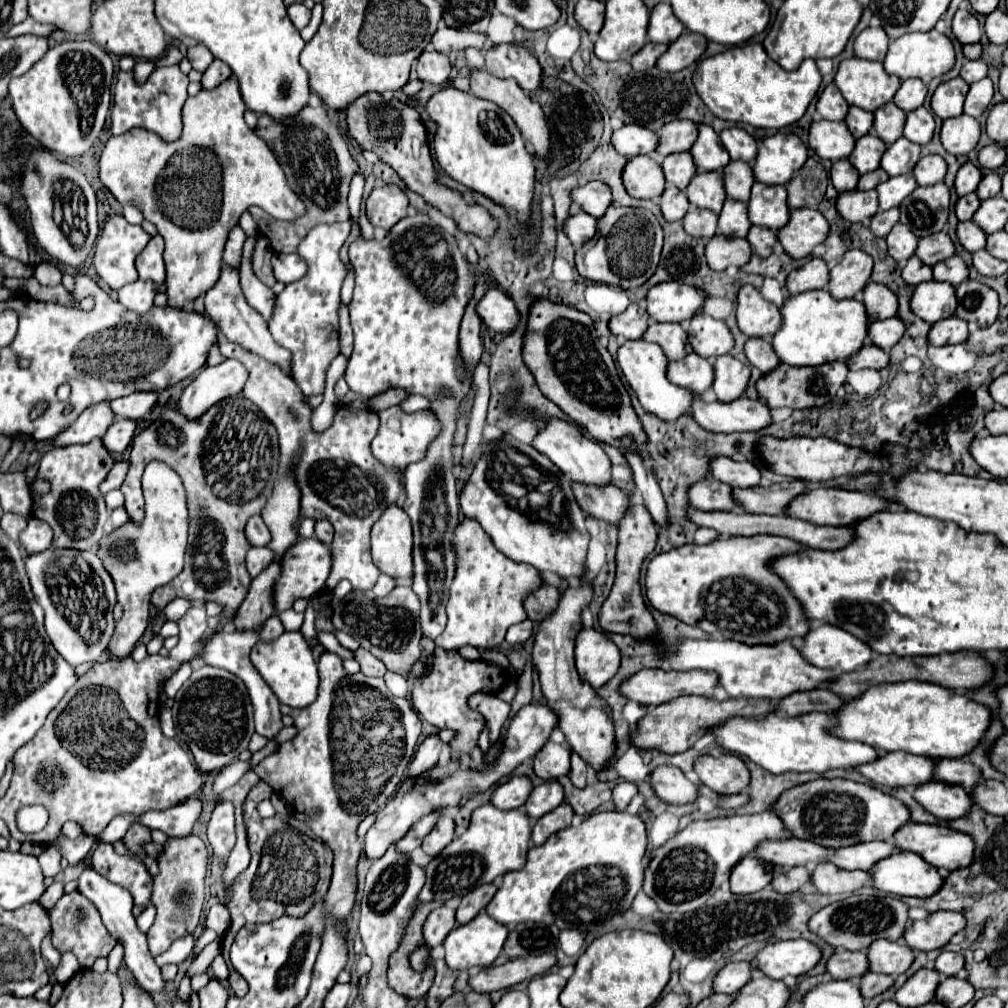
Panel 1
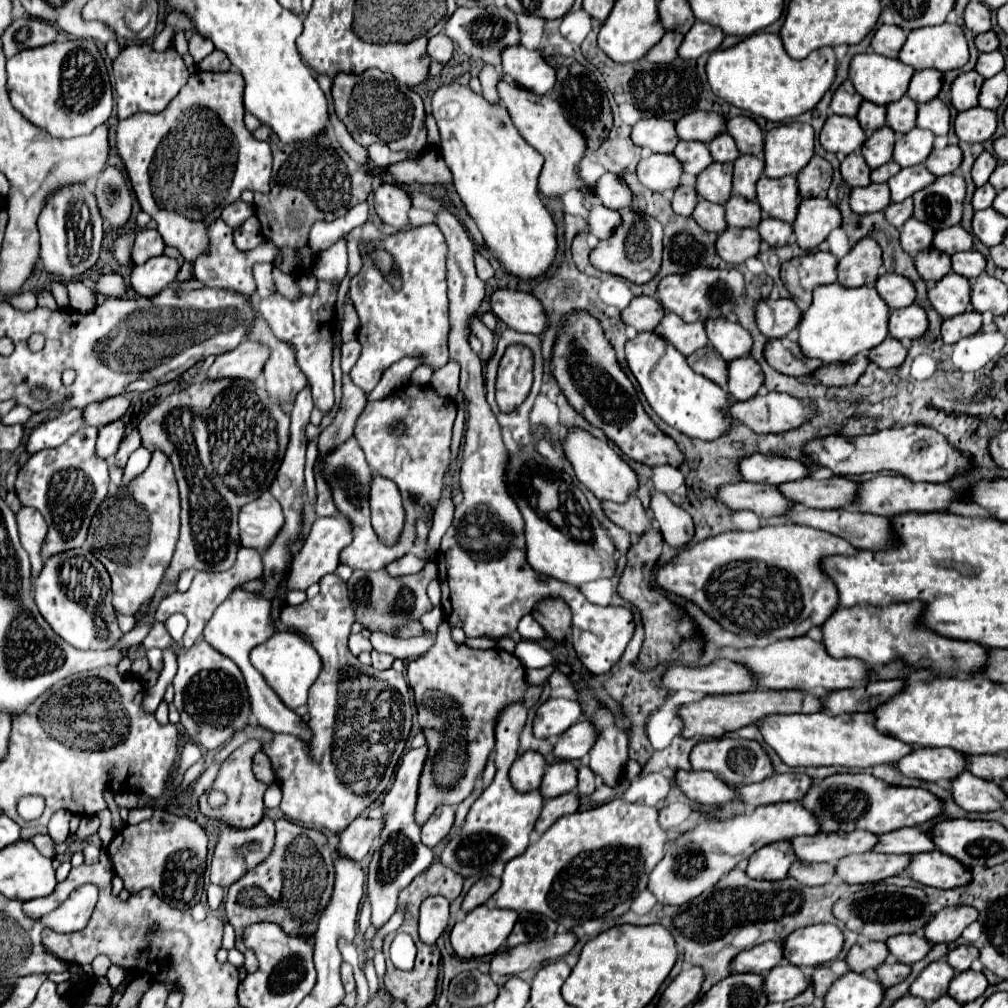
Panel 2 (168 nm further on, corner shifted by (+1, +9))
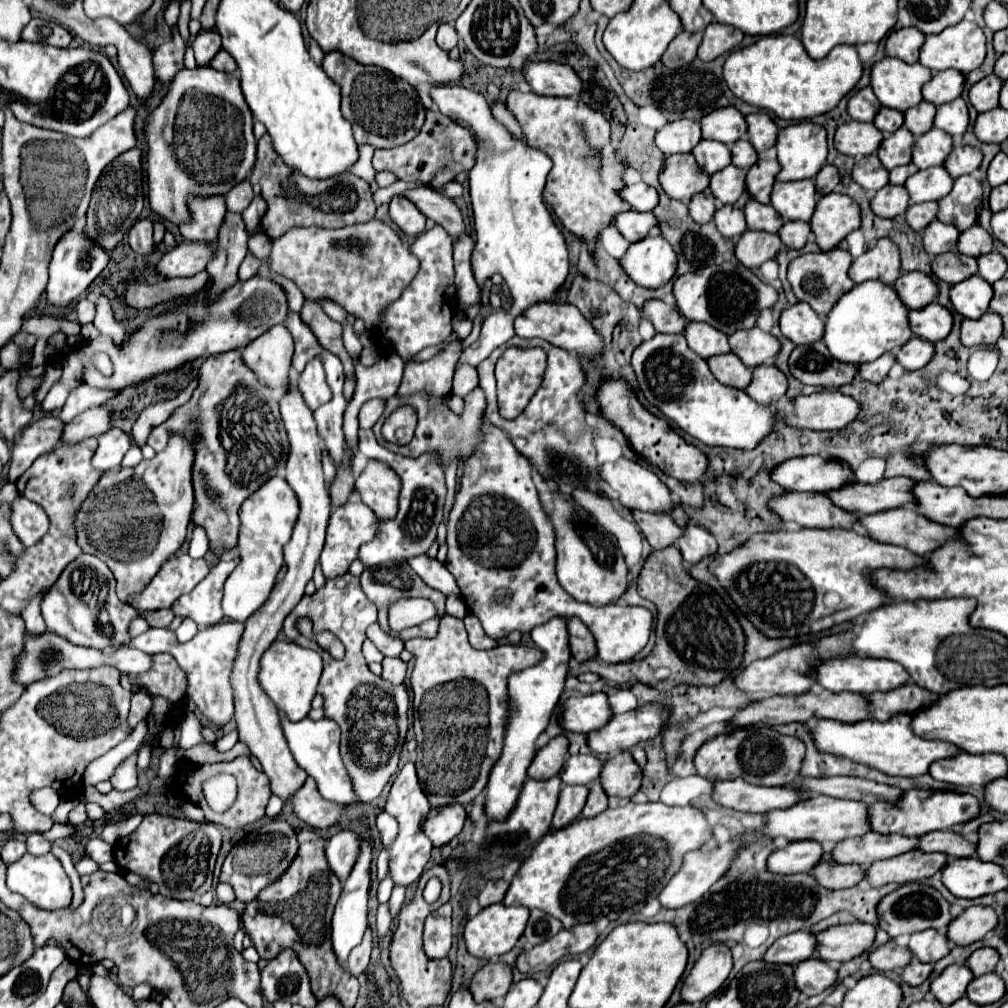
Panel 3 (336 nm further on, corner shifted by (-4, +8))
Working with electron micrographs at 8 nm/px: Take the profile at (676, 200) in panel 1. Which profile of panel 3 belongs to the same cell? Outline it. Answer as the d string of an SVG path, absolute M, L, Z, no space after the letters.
M707 188L705 192L697 194L691 198L689 202L689 212L691 212L691 218L699 224L705 224L705 222L711 222L713 220L713 214L717 210L717 200L713 198L711 190Z

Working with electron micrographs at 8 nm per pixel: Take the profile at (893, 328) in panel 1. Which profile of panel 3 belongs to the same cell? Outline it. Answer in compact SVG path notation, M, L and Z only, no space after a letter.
M931 302L921 310L911 310L909 318L915 336L929 342L939 342L953 330L953 314L937 302Z

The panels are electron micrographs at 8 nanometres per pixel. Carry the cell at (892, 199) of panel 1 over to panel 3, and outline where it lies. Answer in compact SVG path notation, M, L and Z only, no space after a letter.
M935 166L913 174L913 178L905 182L905 188L909 190L911 202L917 204L945 198L945 194L949 194L949 190L953 188L953 182L955 180L949 176L945 166Z

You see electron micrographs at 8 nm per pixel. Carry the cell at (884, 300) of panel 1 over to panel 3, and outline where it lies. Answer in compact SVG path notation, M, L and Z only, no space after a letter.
M907 272L901 274L901 278L893 284L901 300L909 308L925 308L929 302L933 302L939 294L937 282L927 276L925 272Z

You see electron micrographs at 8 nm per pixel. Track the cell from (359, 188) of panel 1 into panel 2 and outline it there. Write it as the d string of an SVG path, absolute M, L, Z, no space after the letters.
M340 239L336 241L330 249L322 251L316 257L316 263L312 267L312 273L318 279L332 279L332 281L342 281L348 269L348 255L346 255L346 241Z

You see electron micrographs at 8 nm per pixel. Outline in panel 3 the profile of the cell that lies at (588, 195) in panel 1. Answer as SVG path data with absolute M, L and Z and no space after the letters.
M639 182L639 184L633 184L633 186L625 186L621 190L621 198L627 200L639 212L651 212L659 204L657 190L647 186L645 182Z

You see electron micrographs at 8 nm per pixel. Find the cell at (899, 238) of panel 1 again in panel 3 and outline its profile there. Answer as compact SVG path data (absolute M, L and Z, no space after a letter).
M933 220L923 230L923 246L929 256L957 250L957 238L959 238L959 230L955 226L943 224L939 220Z

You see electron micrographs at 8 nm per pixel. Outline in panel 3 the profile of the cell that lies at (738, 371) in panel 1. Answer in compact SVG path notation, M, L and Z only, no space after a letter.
M761 364L753 370L753 382L747 386L747 394L761 404L775 404L781 396L785 396L789 388L787 376L771 364Z

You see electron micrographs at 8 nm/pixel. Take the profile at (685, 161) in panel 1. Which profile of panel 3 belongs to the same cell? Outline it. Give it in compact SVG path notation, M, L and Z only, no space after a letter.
M703 140L693 148L693 156L709 176L731 164L731 150L723 142Z

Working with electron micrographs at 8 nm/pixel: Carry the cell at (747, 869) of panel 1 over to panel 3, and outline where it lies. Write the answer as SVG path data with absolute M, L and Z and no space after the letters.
M791 842L785 848L769 856L769 870L775 874L797 874L809 872L823 858L823 848L819 842Z

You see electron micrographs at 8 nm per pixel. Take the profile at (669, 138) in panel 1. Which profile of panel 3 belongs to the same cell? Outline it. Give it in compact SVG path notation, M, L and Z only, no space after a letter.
M733 106L713 110L705 118L701 118L701 128L703 128L703 138L717 140L727 146L731 146L733 142L737 142L747 134L745 116Z

